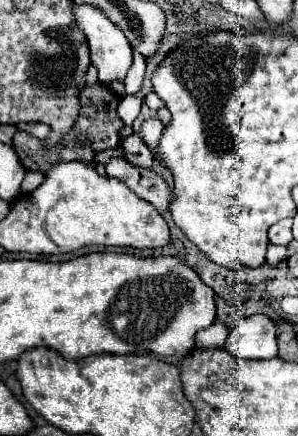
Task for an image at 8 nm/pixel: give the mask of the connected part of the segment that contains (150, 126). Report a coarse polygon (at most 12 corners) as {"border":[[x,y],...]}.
{"border":[[160,119],[142,123],[142,139],[156,155],[164,125]]}

